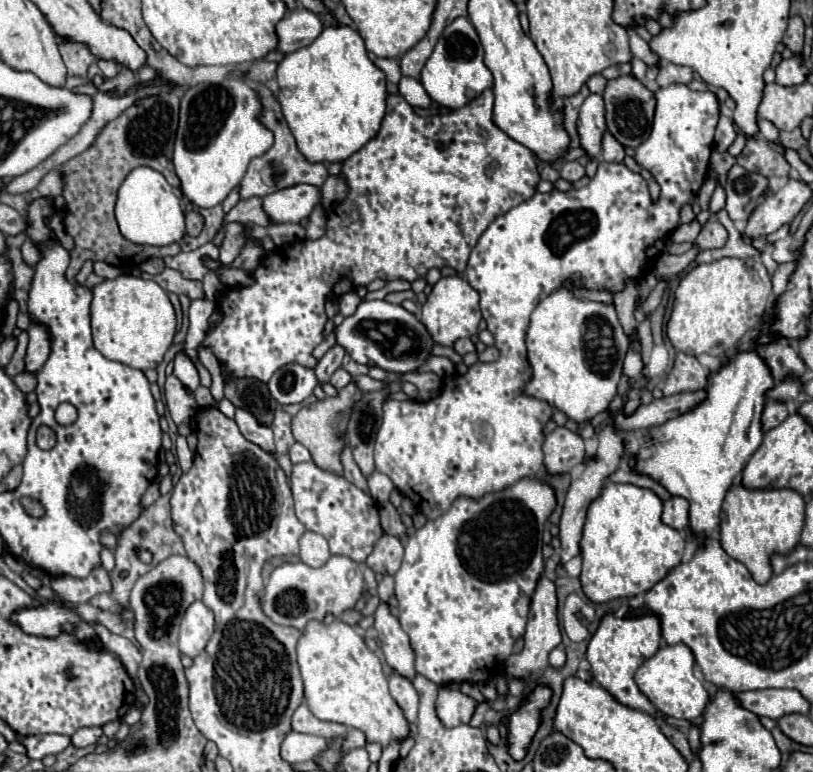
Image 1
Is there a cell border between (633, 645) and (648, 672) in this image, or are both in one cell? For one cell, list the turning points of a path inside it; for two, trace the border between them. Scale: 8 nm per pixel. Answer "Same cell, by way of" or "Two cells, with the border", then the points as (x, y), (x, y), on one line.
Two cells, with the border (663, 644), (651, 658), (648, 658), (638, 668), (634, 680), (638, 684), (640, 692), (662, 714), (665, 714), (665, 717)

